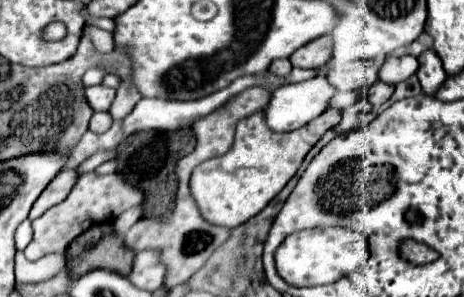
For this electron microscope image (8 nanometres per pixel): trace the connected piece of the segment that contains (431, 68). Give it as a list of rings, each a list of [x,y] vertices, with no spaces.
[[[432,50],[420,54],[418,60],[420,60],[420,68],[418,68],[416,76],[422,84],[422,92],[426,96],[434,96],[438,92],[438,88],[442,86],[442,82],[446,80],[446,72],[442,68],[442,62],[438,60],[438,56]]]

